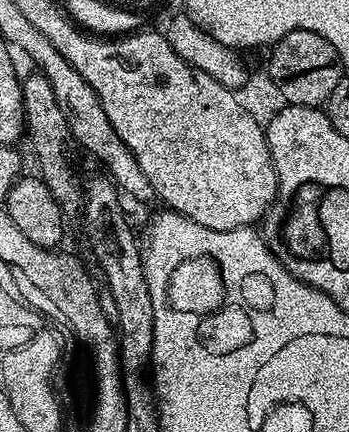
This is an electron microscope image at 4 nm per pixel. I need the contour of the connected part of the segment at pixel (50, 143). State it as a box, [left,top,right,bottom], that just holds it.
[22,74,84,213]

